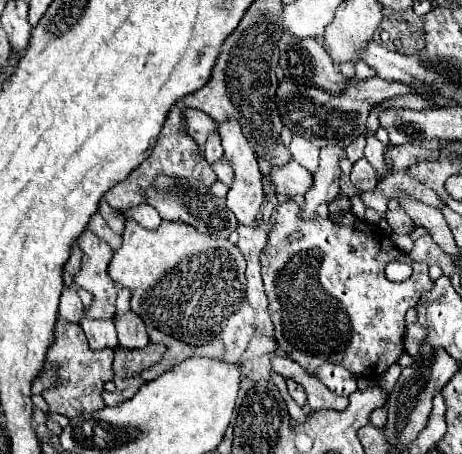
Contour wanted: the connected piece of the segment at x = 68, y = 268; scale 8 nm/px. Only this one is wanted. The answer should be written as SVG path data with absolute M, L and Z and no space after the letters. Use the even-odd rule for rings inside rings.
M71 248L71 256L65 262L65 266L63 266L63 284L65 286L71 286L73 284L73 278L77 274L77 270L79 270L79 262L81 262L79 248Z

